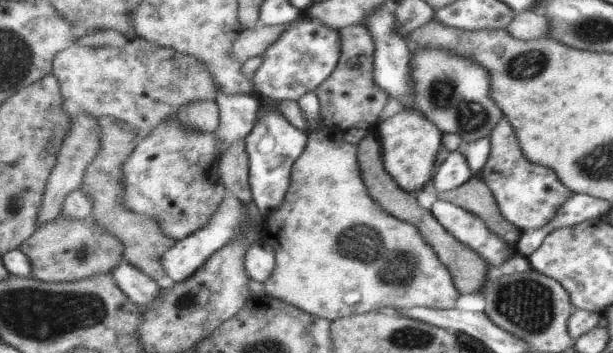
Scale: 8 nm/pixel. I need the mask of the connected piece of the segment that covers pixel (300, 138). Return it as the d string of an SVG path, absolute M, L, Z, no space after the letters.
M258 97L260 104L263 106L261 106L253 130L244 138L244 141L245 150L250 160L248 181L252 200L257 205L261 216L266 217L273 206L277 206L277 204L283 202L285 192L289 188L289 176L291 168L294 166L293 162L297 162L298 156L307 144L308 136L307 131L295 128L281 113L271 113L264 119L259 120L265 104L270 99Z

